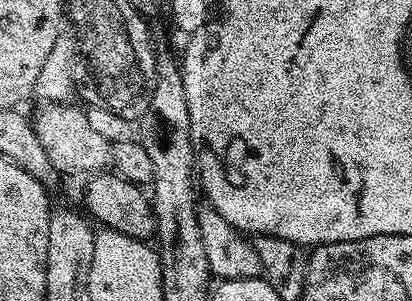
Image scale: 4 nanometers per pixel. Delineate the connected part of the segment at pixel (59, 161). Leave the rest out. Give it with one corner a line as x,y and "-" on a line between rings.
49,102
41,105
41,110
34,114
36,135
42,143
46,156
50,156
50,164
61,175
84,174
91,176
109,169
112,161
112,150
109,142
94,128
90,128
90,120
83,109
72,106
68,102

